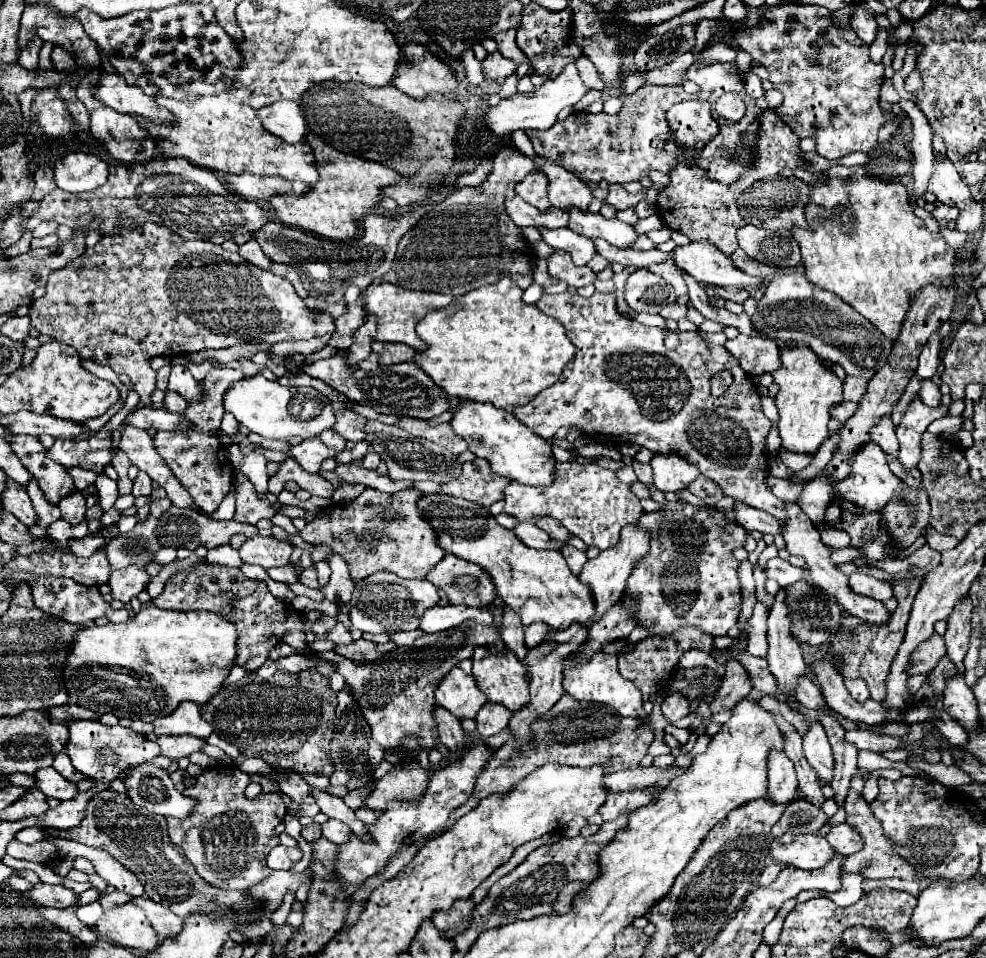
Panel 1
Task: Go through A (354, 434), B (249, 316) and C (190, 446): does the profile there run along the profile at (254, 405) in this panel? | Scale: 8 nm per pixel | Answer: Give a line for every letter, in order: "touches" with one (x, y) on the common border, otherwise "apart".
A: touches (335, 420)
B: apart
C: touches (226, 389)

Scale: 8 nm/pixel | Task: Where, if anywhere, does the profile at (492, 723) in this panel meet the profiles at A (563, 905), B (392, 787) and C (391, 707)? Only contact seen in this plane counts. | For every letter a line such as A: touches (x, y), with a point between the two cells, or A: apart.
A: apart
B: apart
C: apart

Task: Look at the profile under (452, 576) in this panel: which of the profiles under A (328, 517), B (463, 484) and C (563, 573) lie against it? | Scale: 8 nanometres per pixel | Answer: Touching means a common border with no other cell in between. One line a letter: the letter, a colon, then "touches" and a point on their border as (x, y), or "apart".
A: touches (435, 565)
B: apart
C: touches (481, 567)

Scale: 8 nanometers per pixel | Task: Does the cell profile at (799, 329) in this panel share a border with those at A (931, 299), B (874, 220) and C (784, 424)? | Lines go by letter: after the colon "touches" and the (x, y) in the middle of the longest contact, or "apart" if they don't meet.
A: touches (883, 364)
B: touches (848, 304)
C: touches (809, 347)

